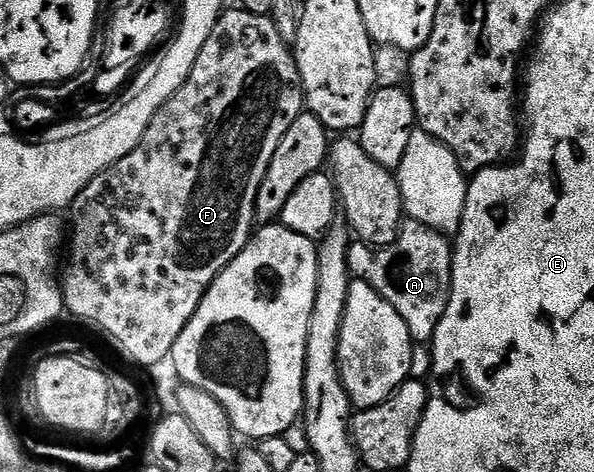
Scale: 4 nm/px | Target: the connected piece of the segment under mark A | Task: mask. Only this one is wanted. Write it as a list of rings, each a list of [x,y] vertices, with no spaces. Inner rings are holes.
[[[407,220],[399,227],[399,233],[388,246],[376,249],[374,246],[368,246],[366,242],[352,241],[347,253],[347,263],[356,279],[369,283],[386,302],[393,304],[393,308],[397,308],[397,316],[405,320],[405,328],[409,328],[412,339],[416,343],[427,344],[435,337],[437,324],[441,324],[441,316],[449,304],[452,253],[453,246],[448,235],[439,234],[420,222]]]

